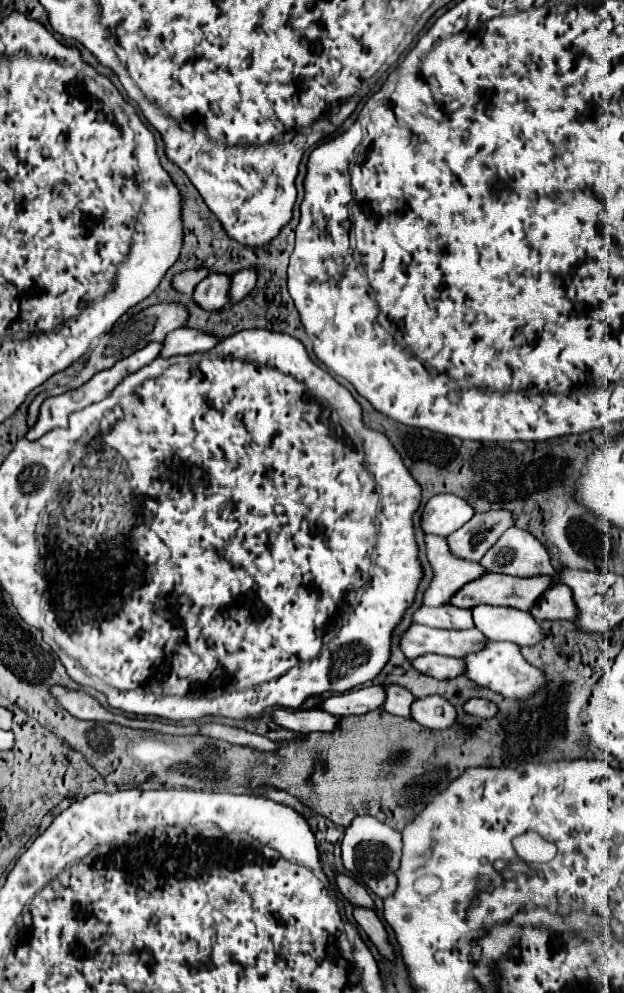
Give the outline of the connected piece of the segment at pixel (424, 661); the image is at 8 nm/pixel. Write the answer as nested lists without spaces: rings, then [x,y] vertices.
[[[423,655],[413,661],[413,667],[435,679],[455,679],[463,675],[463,671],[467,669],[463,659],[445,657],[445,655]]]

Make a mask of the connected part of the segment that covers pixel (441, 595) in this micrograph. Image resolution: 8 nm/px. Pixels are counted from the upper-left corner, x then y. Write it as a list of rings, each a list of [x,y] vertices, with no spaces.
[[[427,535],[427,559],[435,571],[435,579],[425,593],[423,605],[441,607],[467,583],[489,573],[481,563],[459,559],[449,551],[447,539],[441,535]]]

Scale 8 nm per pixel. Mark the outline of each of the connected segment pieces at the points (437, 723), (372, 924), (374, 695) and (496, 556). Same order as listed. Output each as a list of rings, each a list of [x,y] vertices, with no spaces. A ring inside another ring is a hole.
[[[439,695],[417,699],[411,711],[413,719],[427,729],[449,729],[457,721],[455,707]]]
[[[355,907],[355,919],[357,919],[359,927],[367,933],[371,943],[379,949],[379,953],[385,959],[395,961],[395,951],[393,951],[393,945],[389,943],[389,935],[387,935],[383,921],[373,911],[363,911],[361,907]]]
[[[369,685],[357,691],[347,691],[325,699],[319,709],[331,711],[333,715],[363,715],[367,711],[379,709],[385,703],[385,685]]]
[[[511,527],[481,559],[493,573],[507,575],[555,575],[545,545],[529,531]]]

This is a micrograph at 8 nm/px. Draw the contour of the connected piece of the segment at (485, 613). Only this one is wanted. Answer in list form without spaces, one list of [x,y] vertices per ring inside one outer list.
[[[475,607],[475,627],[483,631],[491,641],[511,641],[519,647],[531,647],[541,643],[543,627],[531,617],[531,613],[515,611],[513,607]]]

